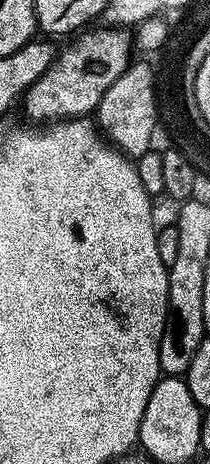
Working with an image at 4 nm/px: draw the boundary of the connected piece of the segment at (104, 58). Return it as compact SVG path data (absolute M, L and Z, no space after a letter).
M119 26L102 27L84 31L76 44L69 45L64 52L62 49L49 70L45 70L45 74L41 74L41 78L23 93L21 108L23 104L24 114L31 119L28 121L77 120L90 117L98 109L105 90L109 90L109 86L113 86L113 82L121 78L121 74L133 60L132 33Z

